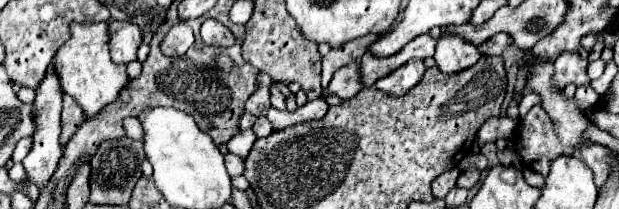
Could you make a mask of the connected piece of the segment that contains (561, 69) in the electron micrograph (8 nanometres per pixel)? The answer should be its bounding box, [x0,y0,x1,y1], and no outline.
[552,54,590,88]

